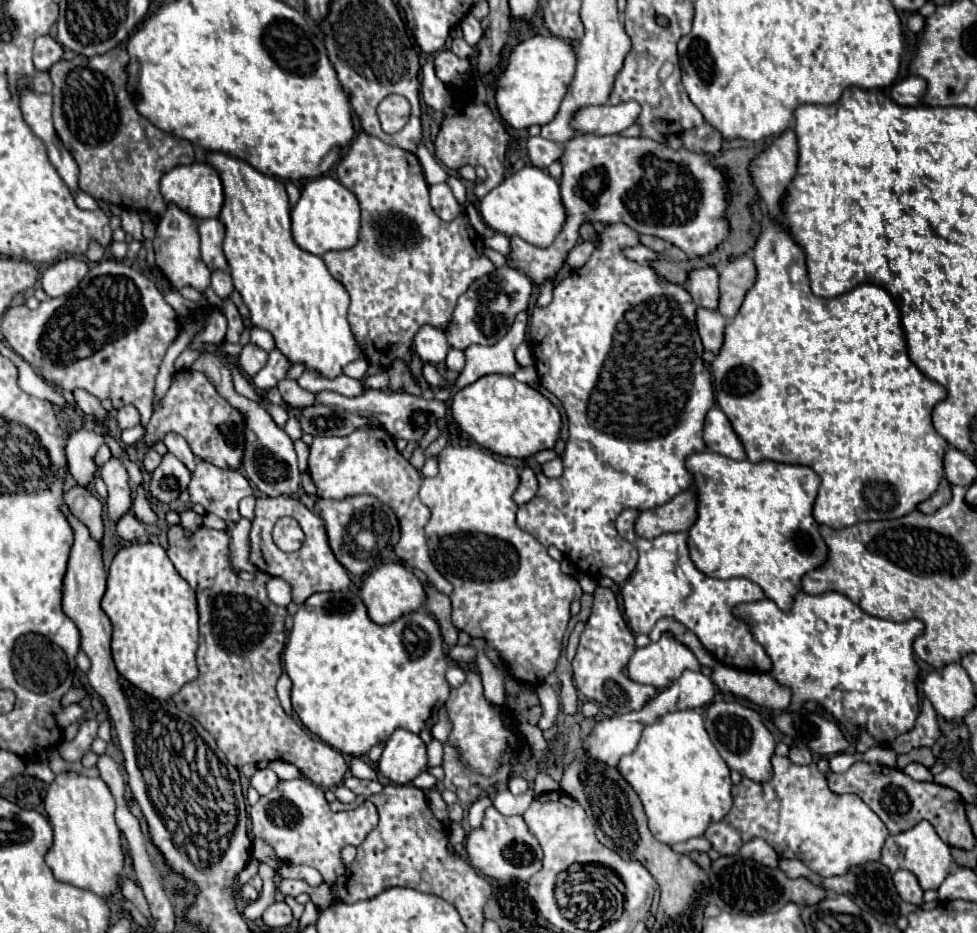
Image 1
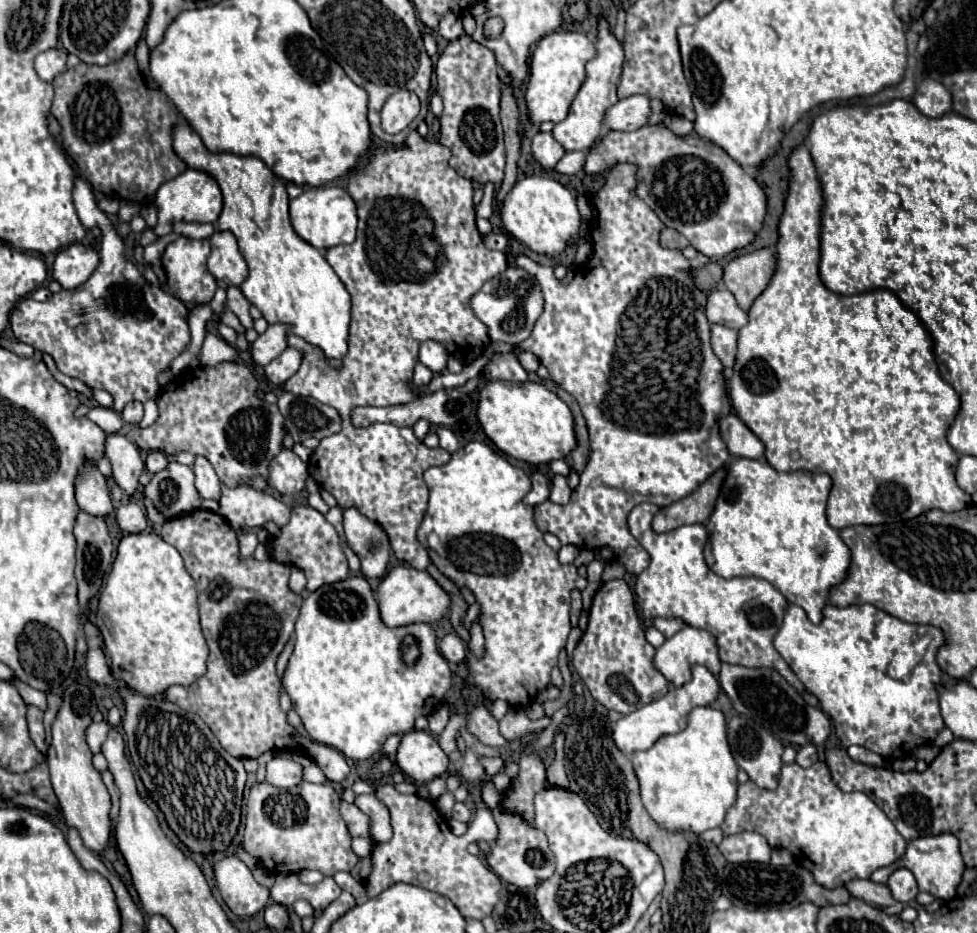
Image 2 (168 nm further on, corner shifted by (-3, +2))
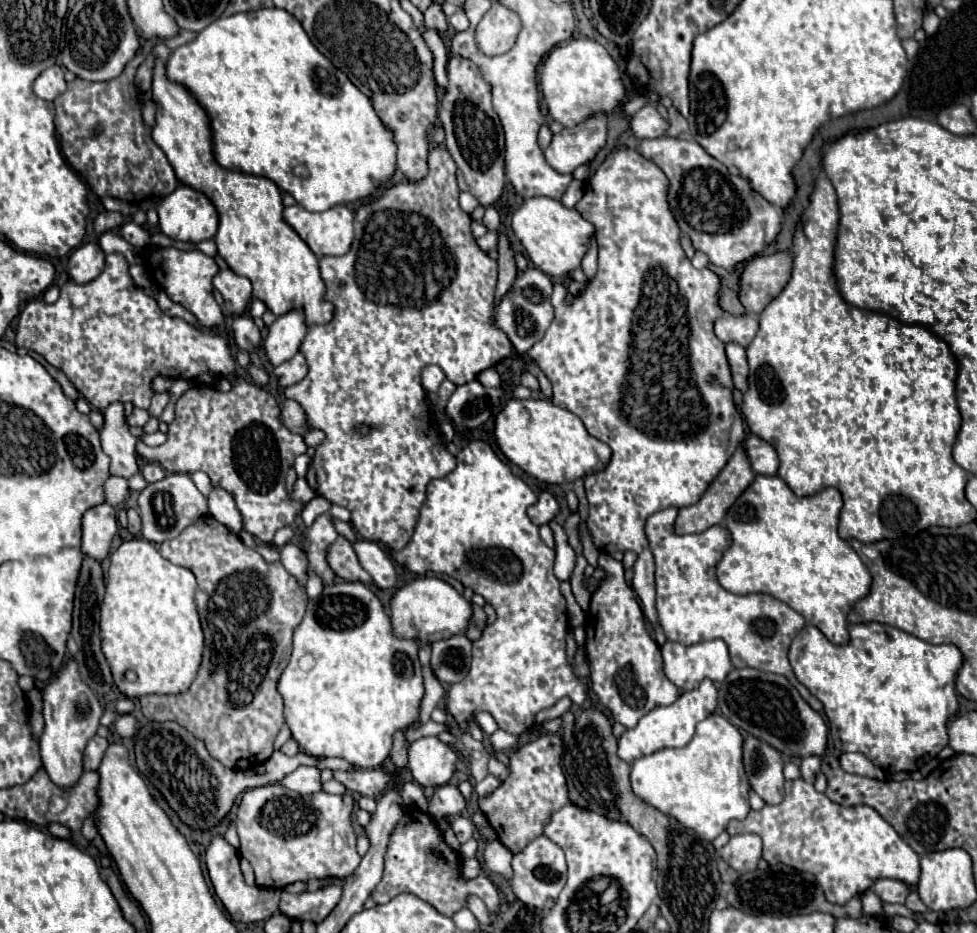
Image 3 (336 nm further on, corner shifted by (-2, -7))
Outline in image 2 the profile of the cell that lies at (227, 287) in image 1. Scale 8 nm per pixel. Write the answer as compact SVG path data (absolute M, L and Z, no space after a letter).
M226 287L226 307L230 311L234 311L234 315L240 319L244 329L254 327L254 321L252 321L250 313L248 313L250 303L248 303L248 299L242 295L242 291L238 287Z

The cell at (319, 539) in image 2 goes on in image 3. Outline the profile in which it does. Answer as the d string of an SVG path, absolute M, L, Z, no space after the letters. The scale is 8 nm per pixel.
M321 514L315 524L305 532L303 544L309 558L309 570L317 572L325 584L331 584L335 580L335 572L327 564L327 546L337 540L337 530L333 524L333 518L329 514Z

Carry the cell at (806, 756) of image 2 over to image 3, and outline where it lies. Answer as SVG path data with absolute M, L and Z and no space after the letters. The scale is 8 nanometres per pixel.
M807 756L801 762L801 776L803 776L803 780L813 784L819 772L821 772L821 758L819 756Z

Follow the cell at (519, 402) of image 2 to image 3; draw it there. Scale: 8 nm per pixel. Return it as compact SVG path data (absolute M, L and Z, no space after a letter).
M533 398L509 400L495 418L495 438L497 438L497 444L503 450L503 454L513 464L517 464L523 472L527 472L529 476L533 476L545 484L567 484L577 478L585 478L589 474L601 472L611 460L611 448L607 444L603 444L601 440L593 438L585 430L583 422L573 412L553 406L547 400L533 400Z

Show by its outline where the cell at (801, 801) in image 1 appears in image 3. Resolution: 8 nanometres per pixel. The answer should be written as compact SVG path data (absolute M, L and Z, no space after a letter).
M799 780L785 782L785 800L779 806L763 806L761 810L751 810L745 820L731 820L727 832L735 836L737 832L753 832L763 840L763 858L769 864L787 864L801 872L811 872L819 886L823 888L829 902L847 904L853 896L863 894L879 878L901 880L909 888L915 888L919 882L919 856L913 852L903 838L887 824L871 806L845 808L831 802L825 794L817 792L813 784Z

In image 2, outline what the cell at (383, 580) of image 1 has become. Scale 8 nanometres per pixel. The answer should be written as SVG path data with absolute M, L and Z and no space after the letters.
M396 565L384 575L384 579L376 589L376 601L380 607L380 617L388 627L400 627L400 625L422 623L422 621L434 623L448 613L448 605L450 605L448 595L426 571L416 571L406 565Z

